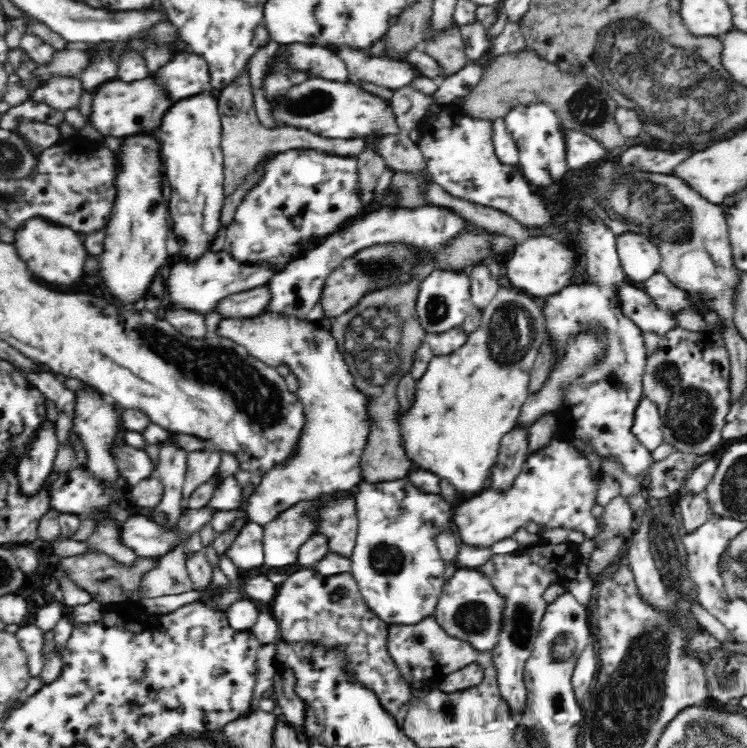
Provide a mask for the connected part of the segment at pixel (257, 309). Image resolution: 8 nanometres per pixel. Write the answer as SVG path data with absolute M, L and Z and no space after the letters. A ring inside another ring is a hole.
M268 284L245 292L240 292L217 304L216 311L228 318L246 318L262 314L268 310L269 302L272 300L272 291Z

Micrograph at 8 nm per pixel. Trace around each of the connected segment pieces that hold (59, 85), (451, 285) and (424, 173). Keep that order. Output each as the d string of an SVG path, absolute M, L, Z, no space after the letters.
M54 77L38 88L38 98L56 110L72 110L80 106L80 96L84 89L79 78Z
M434 270L420 284L420 292L414 304L415 316L422 332L439 335L460 327L469 315L474 304L471 298L470 280L462 272Z
M419 168L418 171L395 171L392 176L388 197L391 205L398 210L418 210L423 206L432 205L429 202L427 187L434 183L433 176L428 168Z

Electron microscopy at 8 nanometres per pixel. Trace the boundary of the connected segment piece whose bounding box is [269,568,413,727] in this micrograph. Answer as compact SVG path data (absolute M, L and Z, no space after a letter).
M314 568L293 572L277 587L269 604L284 645L302 644L338 653L343 658L343 673L370 690L383 710L403 726L413 698L409 682L388 651L389 626L371 612L351 572L336 576L320 574Z

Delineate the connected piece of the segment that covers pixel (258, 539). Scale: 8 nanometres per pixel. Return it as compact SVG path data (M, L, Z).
M248 520L240 528L234 542L225 552L239 571L247 571L263 566L263 534L264 527Z

